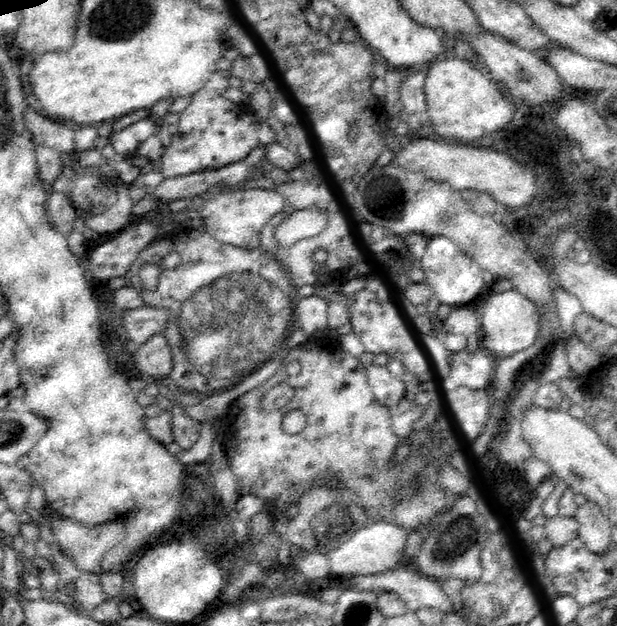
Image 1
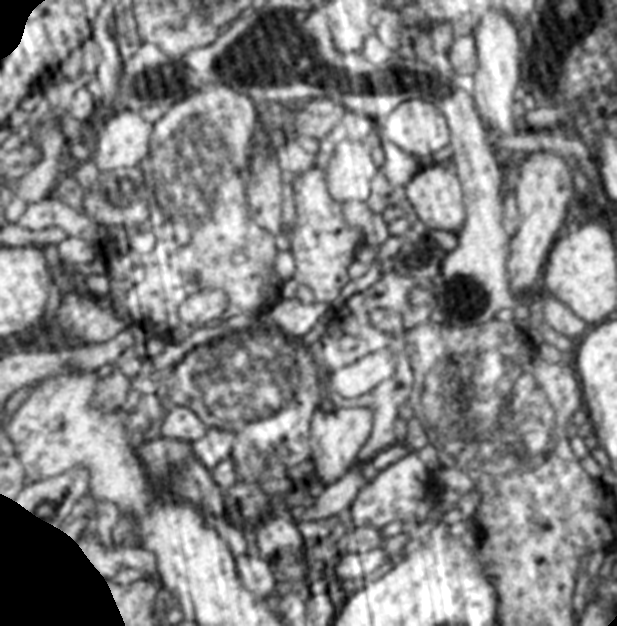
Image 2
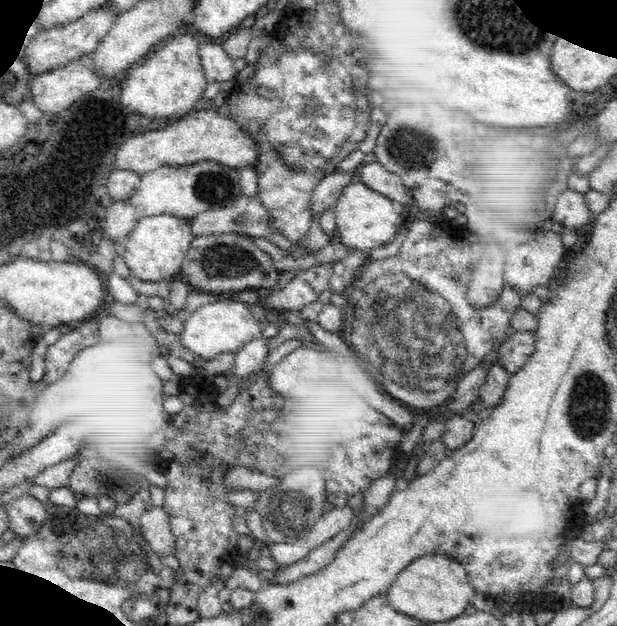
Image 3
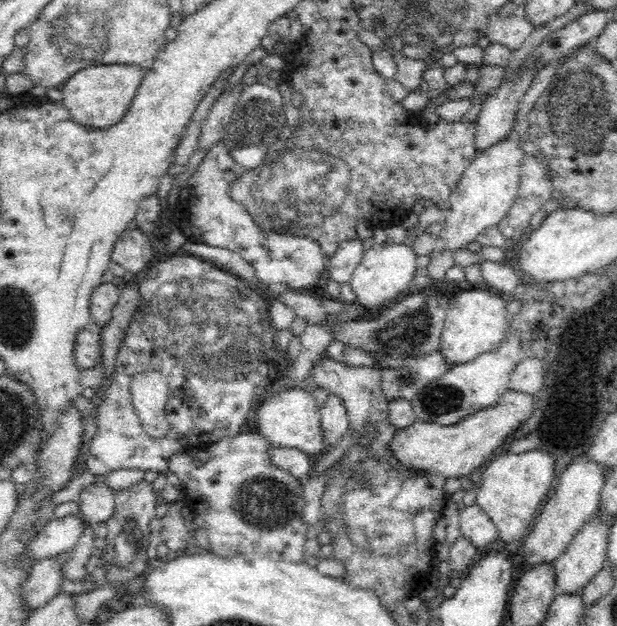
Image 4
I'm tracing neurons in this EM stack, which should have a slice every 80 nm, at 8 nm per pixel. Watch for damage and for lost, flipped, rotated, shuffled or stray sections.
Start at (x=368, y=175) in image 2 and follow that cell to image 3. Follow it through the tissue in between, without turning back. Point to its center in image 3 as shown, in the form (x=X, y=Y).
(x=222, y=325)

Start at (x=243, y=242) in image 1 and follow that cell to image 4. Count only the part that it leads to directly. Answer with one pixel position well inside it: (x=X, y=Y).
(x=291, y=419)

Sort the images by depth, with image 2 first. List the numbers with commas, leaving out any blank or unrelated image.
2, 1, 3, 4

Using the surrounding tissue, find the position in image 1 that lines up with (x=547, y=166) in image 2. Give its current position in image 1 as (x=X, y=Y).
(x=541, y=193)

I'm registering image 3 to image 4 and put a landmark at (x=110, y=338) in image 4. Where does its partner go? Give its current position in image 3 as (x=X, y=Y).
(x=504, y=355)

